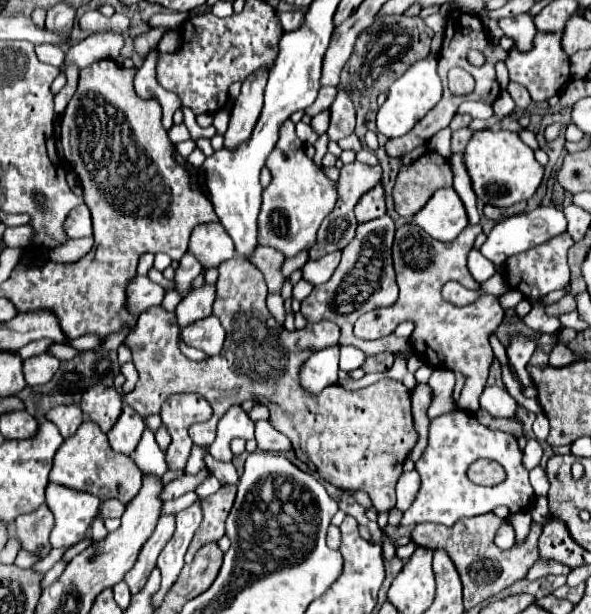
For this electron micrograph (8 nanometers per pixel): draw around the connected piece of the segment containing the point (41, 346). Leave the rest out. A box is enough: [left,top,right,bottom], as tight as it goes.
[18,338,54,360]

